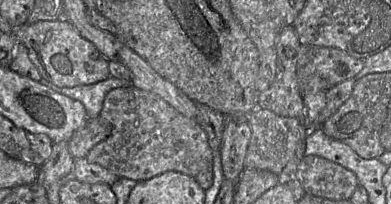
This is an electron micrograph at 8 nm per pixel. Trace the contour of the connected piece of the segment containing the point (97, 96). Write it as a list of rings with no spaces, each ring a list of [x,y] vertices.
[[[112,76],[94,84],[78,85],[74,87],[59,87],[44,78],[42,78],[39,83],[52,88],[58,93],[80,101],[85,107],[89,120],[99,116],[105,96],[110,90],[132,85],[130,81]]]

